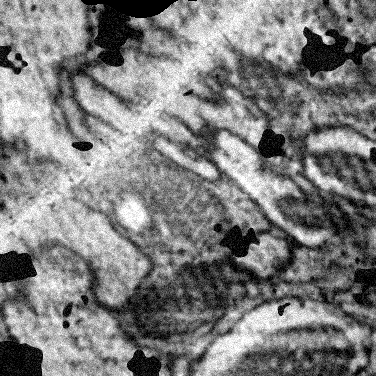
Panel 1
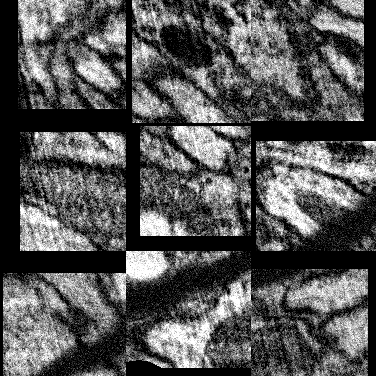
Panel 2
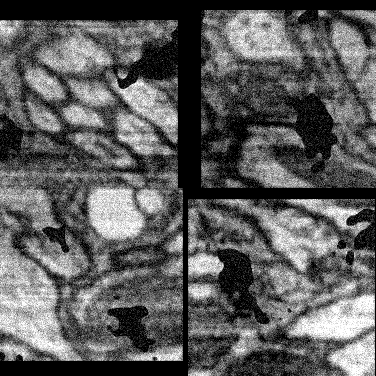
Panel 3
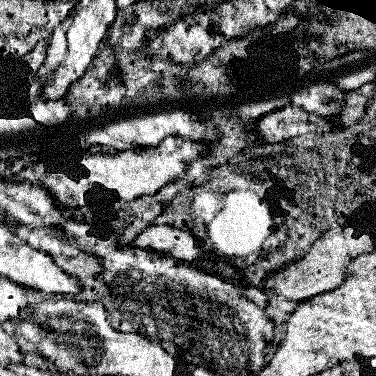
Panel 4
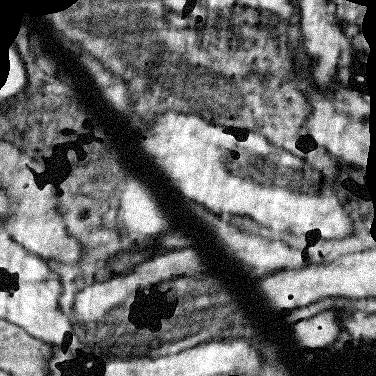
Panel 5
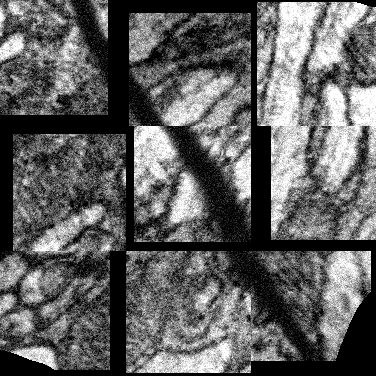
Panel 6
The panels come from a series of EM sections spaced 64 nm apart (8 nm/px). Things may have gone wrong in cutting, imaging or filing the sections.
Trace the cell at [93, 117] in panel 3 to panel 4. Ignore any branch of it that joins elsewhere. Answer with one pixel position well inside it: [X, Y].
[321, 99]

